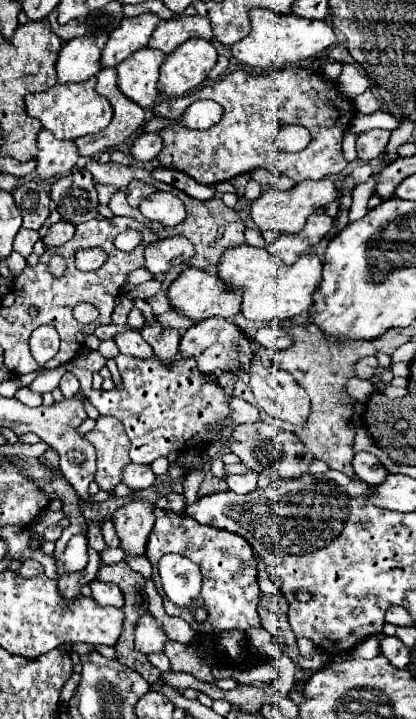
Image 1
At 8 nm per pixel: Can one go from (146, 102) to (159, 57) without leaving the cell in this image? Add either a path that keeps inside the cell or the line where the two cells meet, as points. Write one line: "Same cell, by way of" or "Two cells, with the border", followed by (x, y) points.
Same cell, by way of (141, 93), (144, 78)

